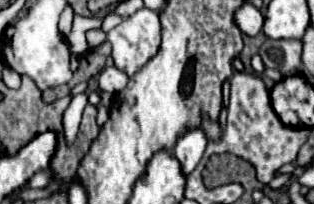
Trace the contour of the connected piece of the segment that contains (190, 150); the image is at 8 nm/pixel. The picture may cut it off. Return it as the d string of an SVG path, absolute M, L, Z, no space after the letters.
M189 128L175 144L173 154L175 158L179 158L183 172L189 174L201 160L203 152L207 146L207 136L203 132L203 128Z

